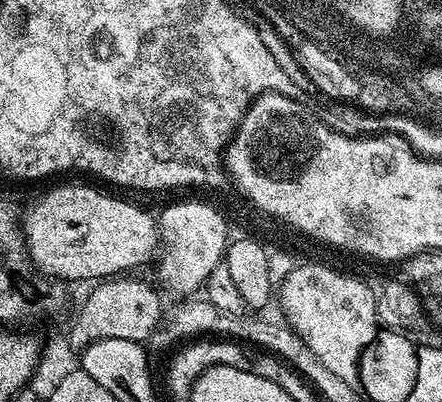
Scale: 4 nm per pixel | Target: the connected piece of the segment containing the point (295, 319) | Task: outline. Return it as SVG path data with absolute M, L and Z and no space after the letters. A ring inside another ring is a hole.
M296 264L292 271L278 286L278 302L284 309L283 321L292 327L292 331L300 337L346 384L355 381L356 350L361 340L370 336L371 325L378 322L372 312L375 302L373 287L351 278L348 274L339 274L328 266L302 266Z

